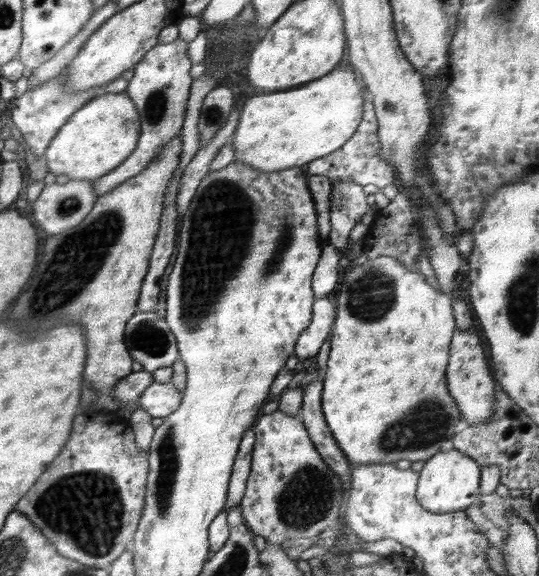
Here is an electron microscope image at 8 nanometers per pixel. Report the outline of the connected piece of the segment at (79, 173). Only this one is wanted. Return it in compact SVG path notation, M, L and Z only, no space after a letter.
M127 93L97 97L75 113L58 131L51 145L47 146L47 167L54 176L66 175L70 180L95 181L121 166L131 152L137 149L141 135L141 115Z

